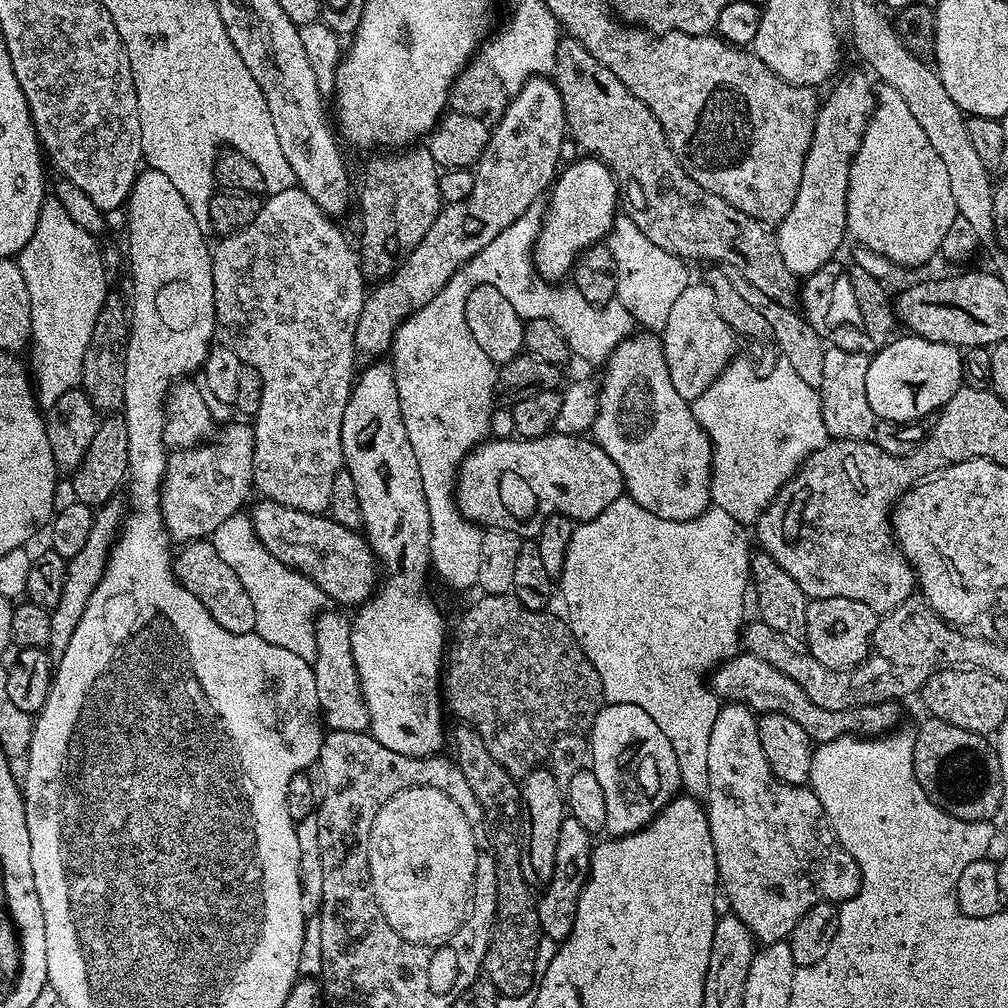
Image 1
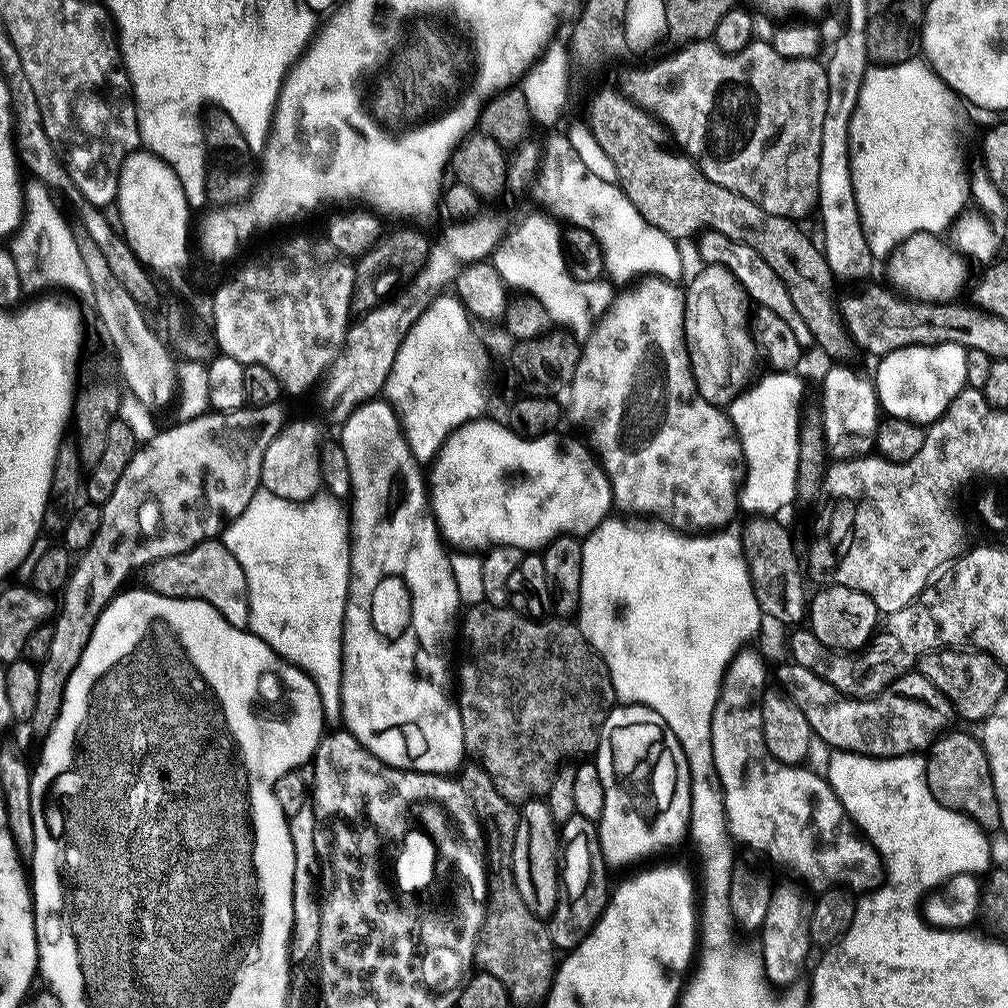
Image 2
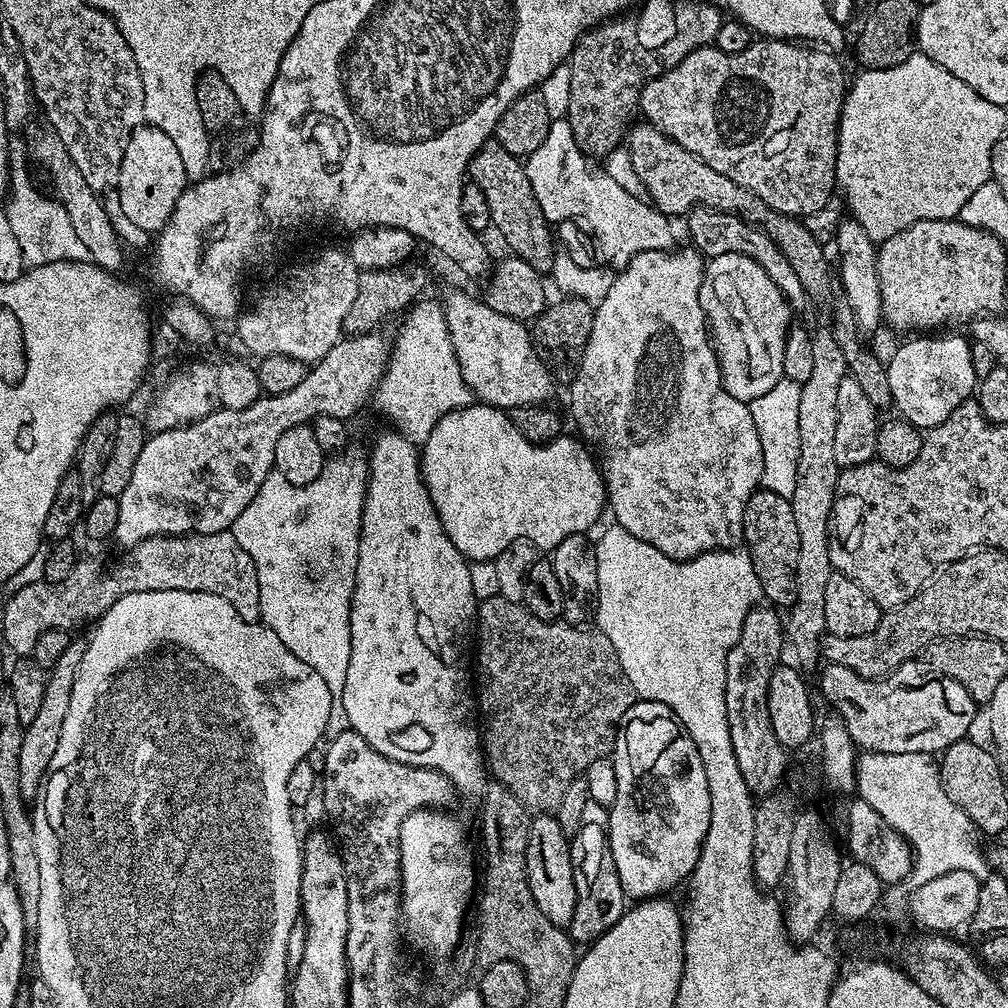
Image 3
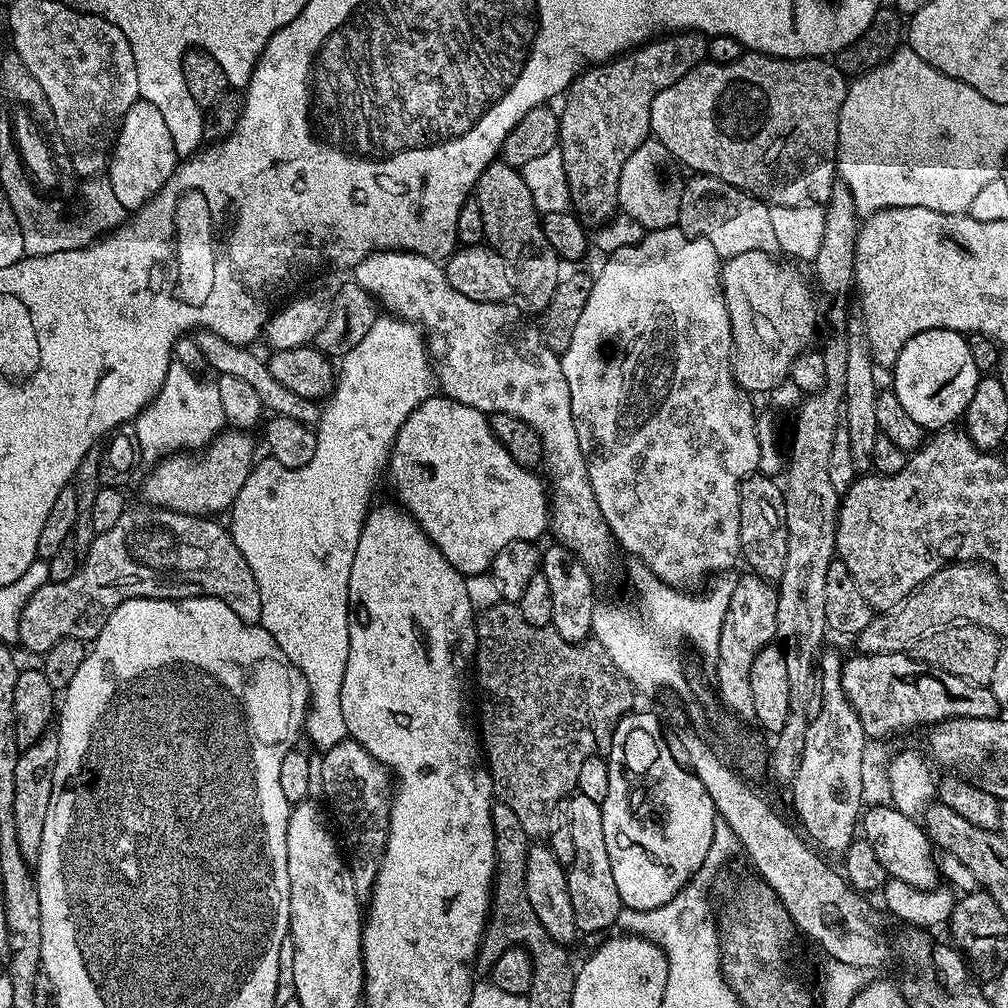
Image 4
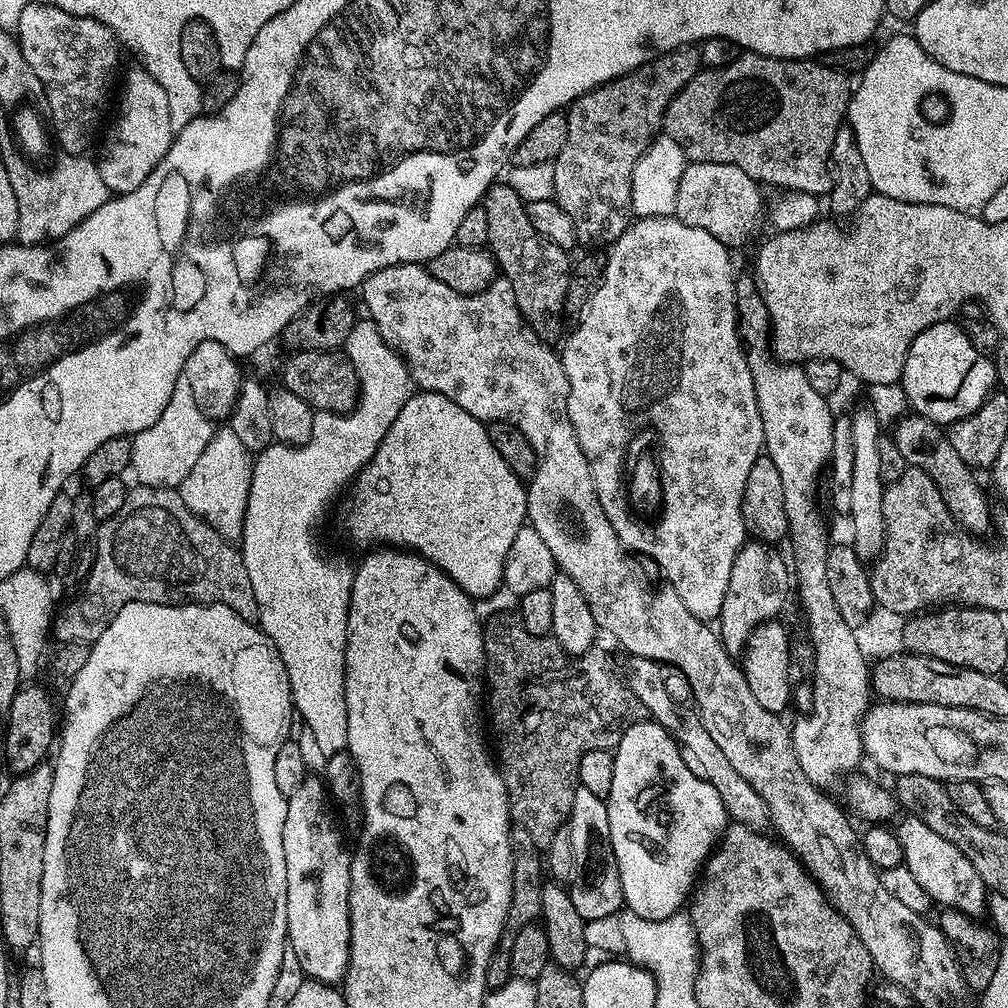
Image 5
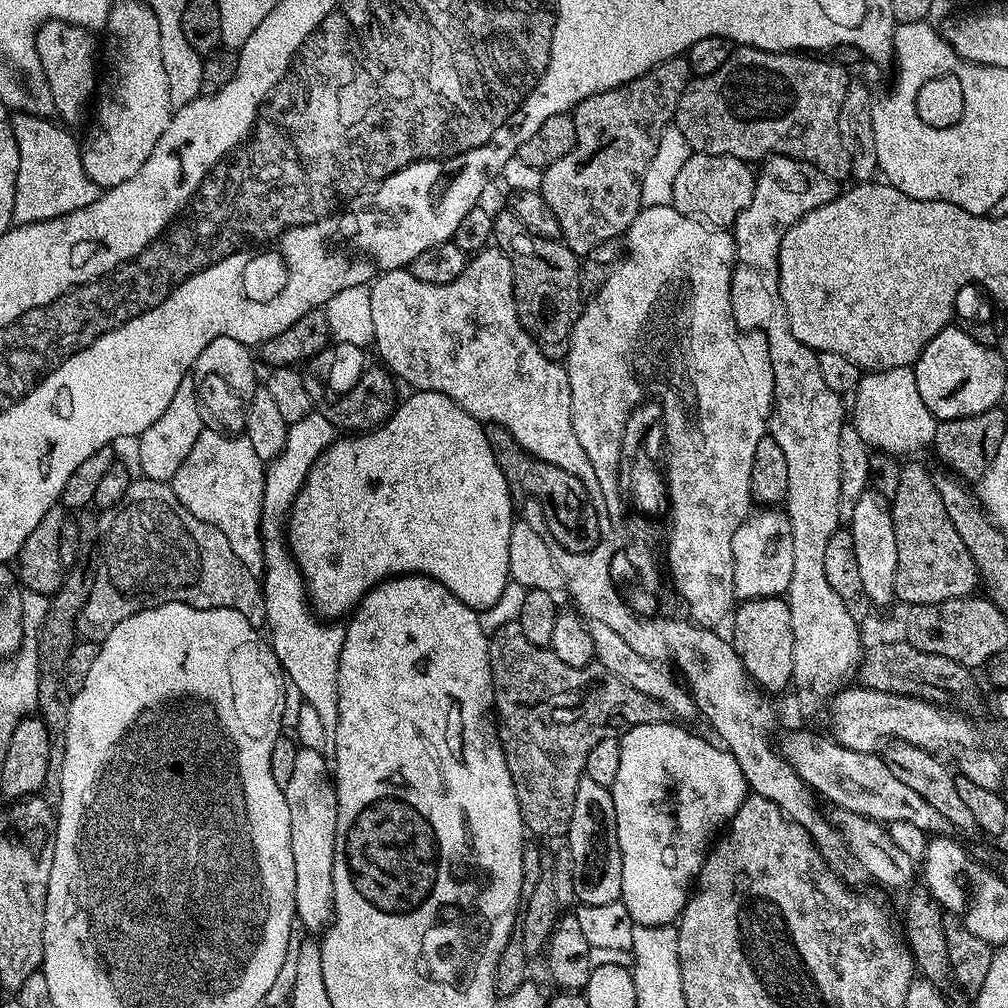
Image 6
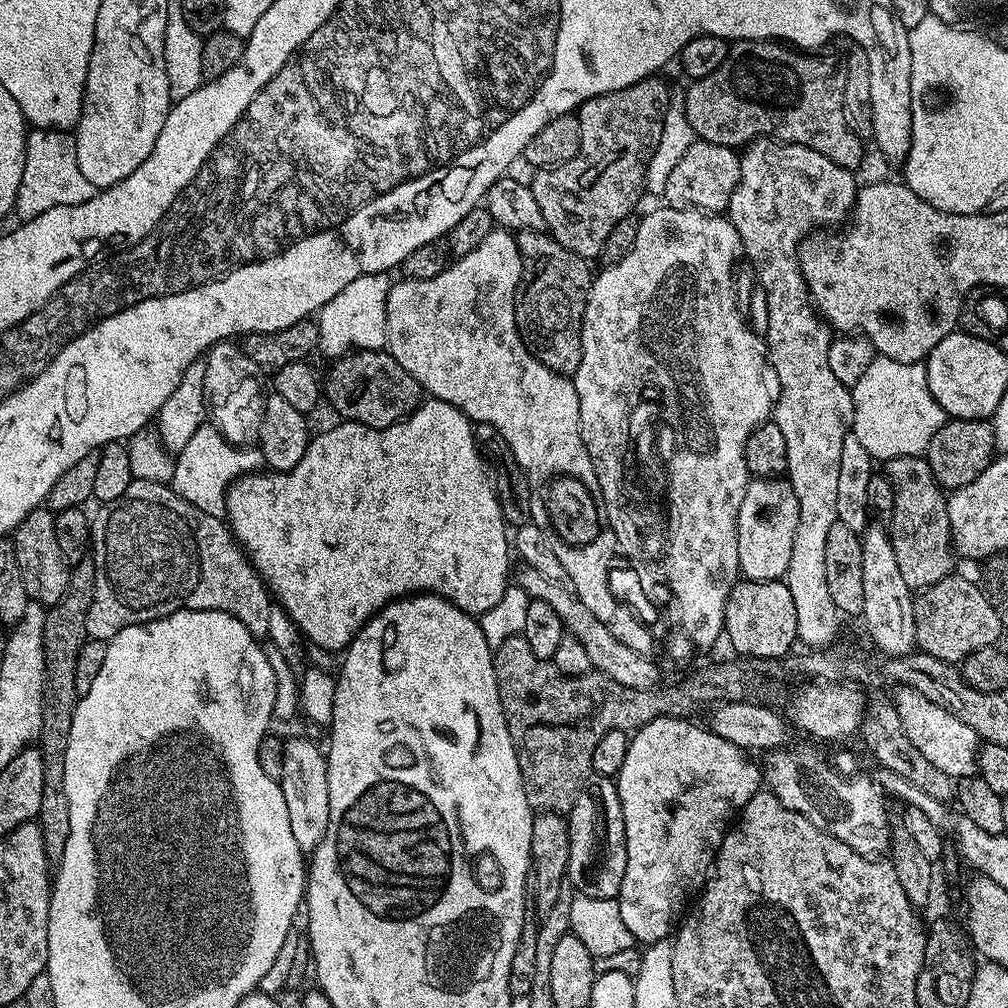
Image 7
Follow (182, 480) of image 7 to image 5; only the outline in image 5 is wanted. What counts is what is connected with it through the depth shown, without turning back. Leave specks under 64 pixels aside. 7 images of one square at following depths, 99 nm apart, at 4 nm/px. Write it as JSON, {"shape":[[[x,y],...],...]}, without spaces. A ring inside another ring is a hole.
{"shape":[[[231,426],[220,427],[213,433],[200,458],[184,478],[178,491],[186,508],[204,520],[216,533],[229,542],[239,541],[244,532],[246,504],[252,485],[254,458],[249,449],[239,441]]]}

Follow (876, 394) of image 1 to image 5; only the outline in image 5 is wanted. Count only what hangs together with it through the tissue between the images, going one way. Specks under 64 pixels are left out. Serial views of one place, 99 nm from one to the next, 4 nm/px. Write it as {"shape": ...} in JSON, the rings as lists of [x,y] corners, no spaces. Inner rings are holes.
{"shape":[[[943,320],[918,334],[904,363],[902,387],[911,411],[947,426],[974,414],[997,387],[993,357],[978,354],[959,323]]]}

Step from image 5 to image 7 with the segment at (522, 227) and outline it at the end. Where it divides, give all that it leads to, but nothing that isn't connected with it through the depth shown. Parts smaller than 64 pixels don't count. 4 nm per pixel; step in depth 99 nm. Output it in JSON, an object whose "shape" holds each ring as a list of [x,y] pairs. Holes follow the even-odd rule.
{"shape":[[[517,232],[515,233],[516,245],[520,251],[520,257],[524,260],[524,273],[520,275],[520,286],[516,294],[516,325],[520,331],[522,342],[550,370],[554,370],[559,376],[575,377],[578,366],[582,362],[582,318],[588,301],[588,291],[592,289],[594,279],[593,269],[588,269],[589,261],[583,256],[566,250],[543,232]]]}

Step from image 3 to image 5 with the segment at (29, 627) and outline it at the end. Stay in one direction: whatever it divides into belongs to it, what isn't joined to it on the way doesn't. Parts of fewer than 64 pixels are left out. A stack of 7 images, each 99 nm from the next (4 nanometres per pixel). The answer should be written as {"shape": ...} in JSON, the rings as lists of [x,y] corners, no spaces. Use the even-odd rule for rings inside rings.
{"shape":[[[136,486],[129,491],[126,502],[122,502],[122,510],[114,514],[114,518],[103,521],[99,525],[100,533],[96,536],[96,548],[94,547],[94,559],[92,569],[88,571],[86,579],[83,581],[84,593],[77,600],[72,600],[64,609],[57,611],[54,616],[54,636],[57,641],[65,644],[87,644],[92,643],[98,638],[102,638],[102,630],[106,630],[108,623],[113,620],[118,610],[130,602],[150,602],[151,604],[221,604],[230,606],[243,620],[256,624],[260,619],[258,614],[258,598],[254,598],[254,586],[250,586],[250,574],[246,574],[246,566],[241,549],[235,543],[224,540],[207,524],[200,520],[195,514],[186,508],[185,502],[182,502],[179,491],[170,488],[148,488]]]}

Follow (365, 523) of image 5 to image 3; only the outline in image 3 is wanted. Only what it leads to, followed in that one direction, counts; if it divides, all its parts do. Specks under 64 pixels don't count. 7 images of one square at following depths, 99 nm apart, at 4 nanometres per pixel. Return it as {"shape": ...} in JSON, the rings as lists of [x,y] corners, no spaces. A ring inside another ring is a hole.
{"shape":[[[473,402],[467,408],[455,408],[452,412],[446,412],[439,420],[433,423],[428,430],[428,435],[423,437],[423,450],[419,453],[420,474],[424,482],[424,488],[428,491],[428,497],[432,500],[433,510],[440,520],[441,527],[444,528],[445,535],[461,556],[469,562],[492,562],[502,550],[506,550],[509,544],[516,540],[527,540],[533,548],[537,550],[551,550],[562,542],[562,538],[567,536],[579,536],[587,533],[587,528],[592,528],[596,524],[596,519],[606,512],[606,489],[604,487],[604,477],[600,475],[600,469],[589,449],[584,446],[577,448],[574,444],[560,444],[559,439],[550,440],[546,444],[532,444],[512,425],[509,413],[499,408],[492,408],[489,404]]]}

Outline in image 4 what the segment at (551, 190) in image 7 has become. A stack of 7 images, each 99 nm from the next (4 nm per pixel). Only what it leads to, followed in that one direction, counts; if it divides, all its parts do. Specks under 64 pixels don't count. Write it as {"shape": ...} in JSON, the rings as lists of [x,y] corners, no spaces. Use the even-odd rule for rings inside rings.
{"shape":[[[674,32],[664,34],[659,38],[649,40],[647,44],[641,44],[639,48],[633,48],[631,52],[625,52],[623,56],[617,56],[616,59],[609,60],[607,64],[593,64],[591,68],[584,69],[579,76],[575,77],[567,85],[566,91],[563,93],[565,109],[558,115],[558,147],[562,154],[564,169],[566,170],[566,180],[569,182],[571,207],[585,221],[591,222],[593,220],[594,225],[600,226],[612,220],[617,215],[621,181],[620,175],[626,166],[626,158],[630,158],[630,154],[634,154],[634,150],[638,150],[638,146],[642,146],[642,142],[649,139],[652,130],[650,126],[650,106],[654,102],[654,98],[662,90],[666,90],[666,86],[674,86],[674,82],[678,82],[678,78],[685,76],[691,68],[696,67],[698,64],[703,64],[708,60],[708,42],[709,37],[705,36],[703,32]]]}

